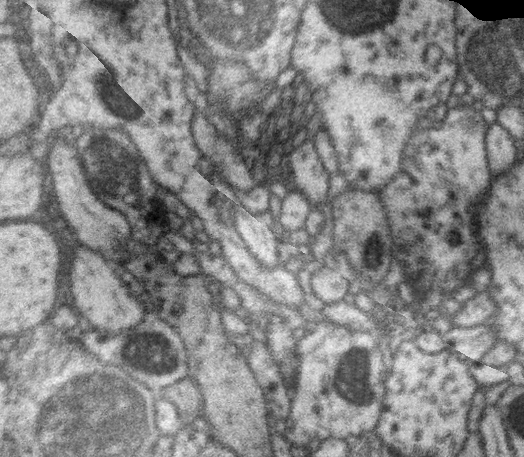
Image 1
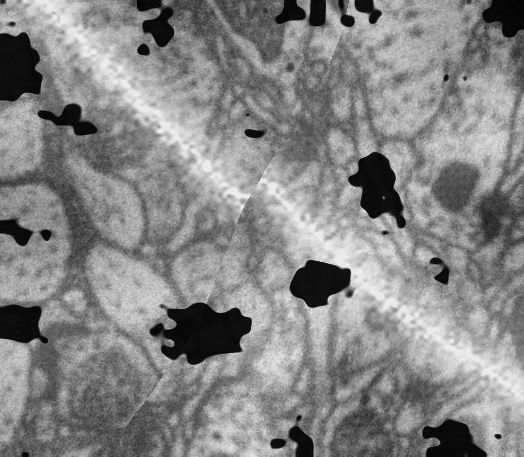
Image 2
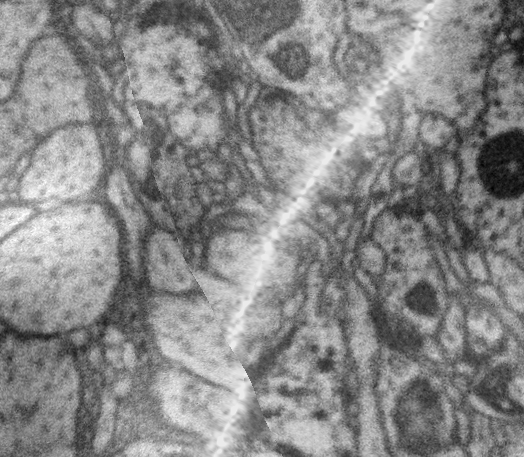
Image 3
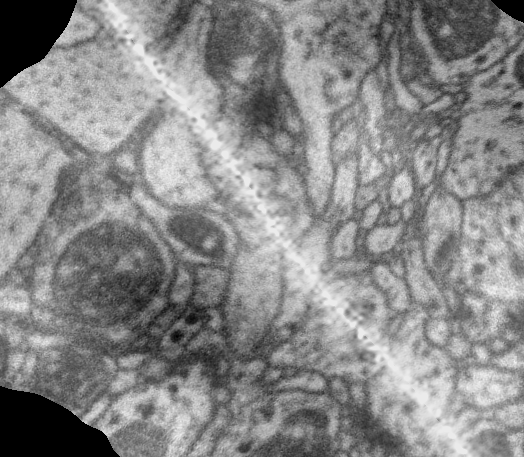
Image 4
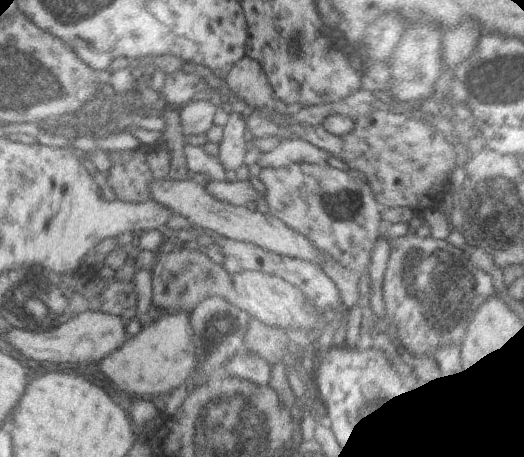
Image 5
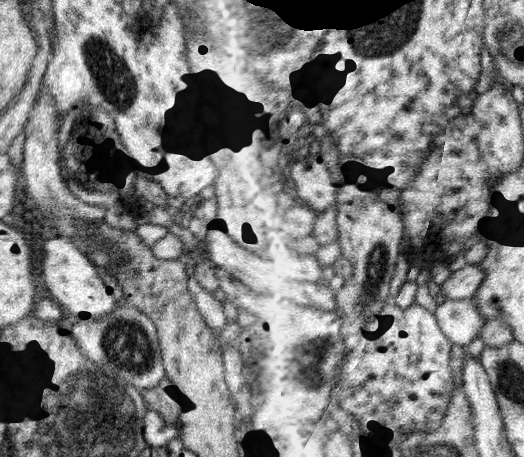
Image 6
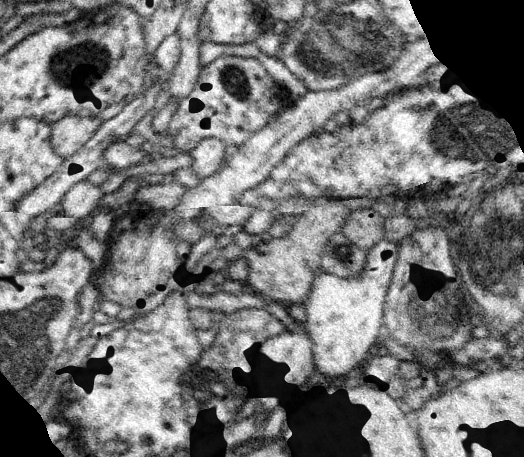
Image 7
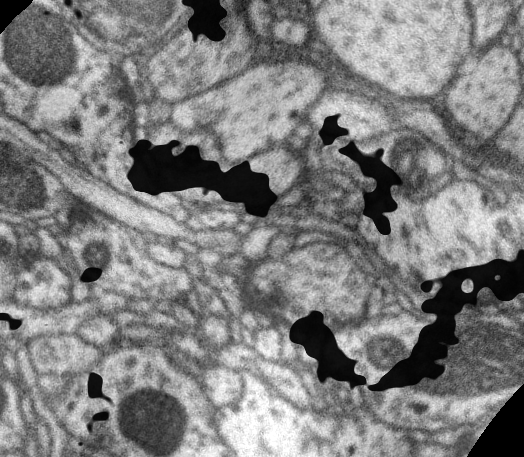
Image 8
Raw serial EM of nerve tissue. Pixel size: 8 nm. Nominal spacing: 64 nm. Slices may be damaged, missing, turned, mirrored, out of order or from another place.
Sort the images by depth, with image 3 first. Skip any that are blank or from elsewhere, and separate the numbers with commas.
3, 8, 7, 2, 5, 4, 1, 6

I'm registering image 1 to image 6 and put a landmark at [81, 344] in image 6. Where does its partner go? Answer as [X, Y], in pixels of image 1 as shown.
[91, 349]

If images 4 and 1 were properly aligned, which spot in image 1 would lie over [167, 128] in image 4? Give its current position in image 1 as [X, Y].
[88, 269]

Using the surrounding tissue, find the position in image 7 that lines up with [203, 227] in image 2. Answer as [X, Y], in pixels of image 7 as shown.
[242, 290]

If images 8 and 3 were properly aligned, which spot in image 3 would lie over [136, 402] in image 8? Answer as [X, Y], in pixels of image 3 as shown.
[500, 186]

